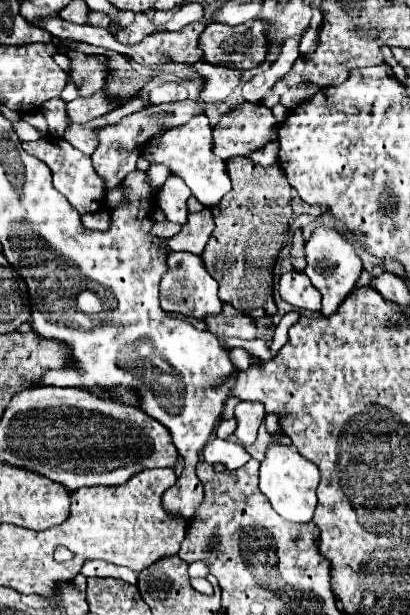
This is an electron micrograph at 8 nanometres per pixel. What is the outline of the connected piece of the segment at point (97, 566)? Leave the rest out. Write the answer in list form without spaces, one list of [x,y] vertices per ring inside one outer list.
[[[87,561],[83,565],[83,571],[81,571],[85,577],[115,577],[115,579],[123,579],[131,585],[137,583],[137,573],[127,569],[127,567],[119,567],[119,565],[111,565],[107,561]]]

